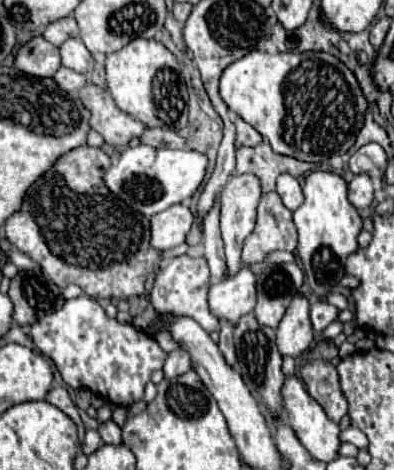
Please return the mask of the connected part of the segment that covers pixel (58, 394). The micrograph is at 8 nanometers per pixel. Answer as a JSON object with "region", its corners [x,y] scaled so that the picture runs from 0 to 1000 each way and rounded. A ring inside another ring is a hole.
{"region":[[[135,826],[135,830],[119,834],[119,847],[114,847],[114,851],[119,851],[124,860],[145,864],[155,877],[165,877],[165,881],[190,898],[195,923],[201,923],[201,940],[206,940],[206,932],[216,928],[216,906],[211,906],[211,898],[206,898],[206,889],[201,889],[201,877],[195,877],[190,860],[180,855],[170,830],[165,830],[165,826]]]}

